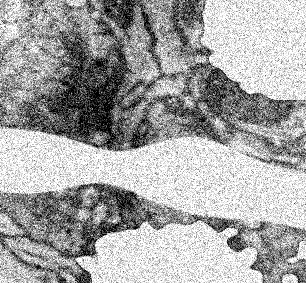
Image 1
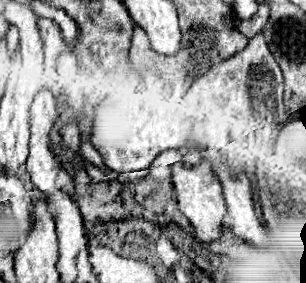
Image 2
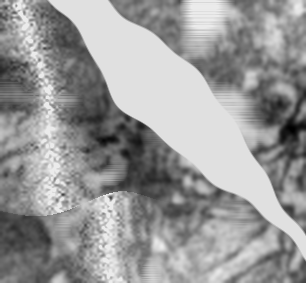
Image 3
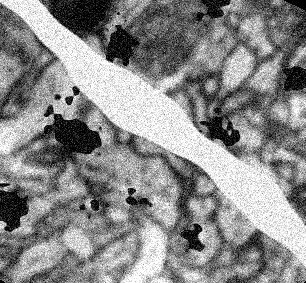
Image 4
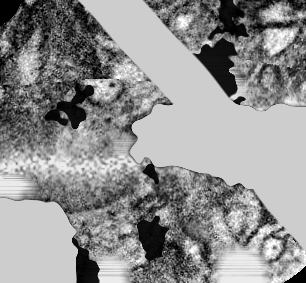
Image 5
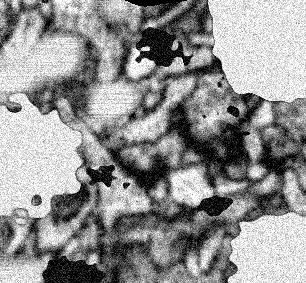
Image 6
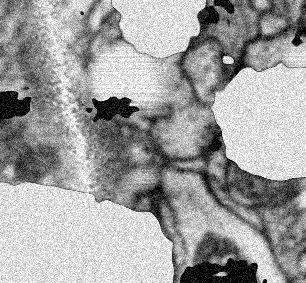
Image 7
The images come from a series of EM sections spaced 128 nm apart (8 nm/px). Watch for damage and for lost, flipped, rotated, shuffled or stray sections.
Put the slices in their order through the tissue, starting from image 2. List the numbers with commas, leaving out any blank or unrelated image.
2, 4, 6, 1, 7, 3, 5

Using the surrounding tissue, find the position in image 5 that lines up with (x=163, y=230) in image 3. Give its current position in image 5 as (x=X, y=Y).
(x=248, y=73)

